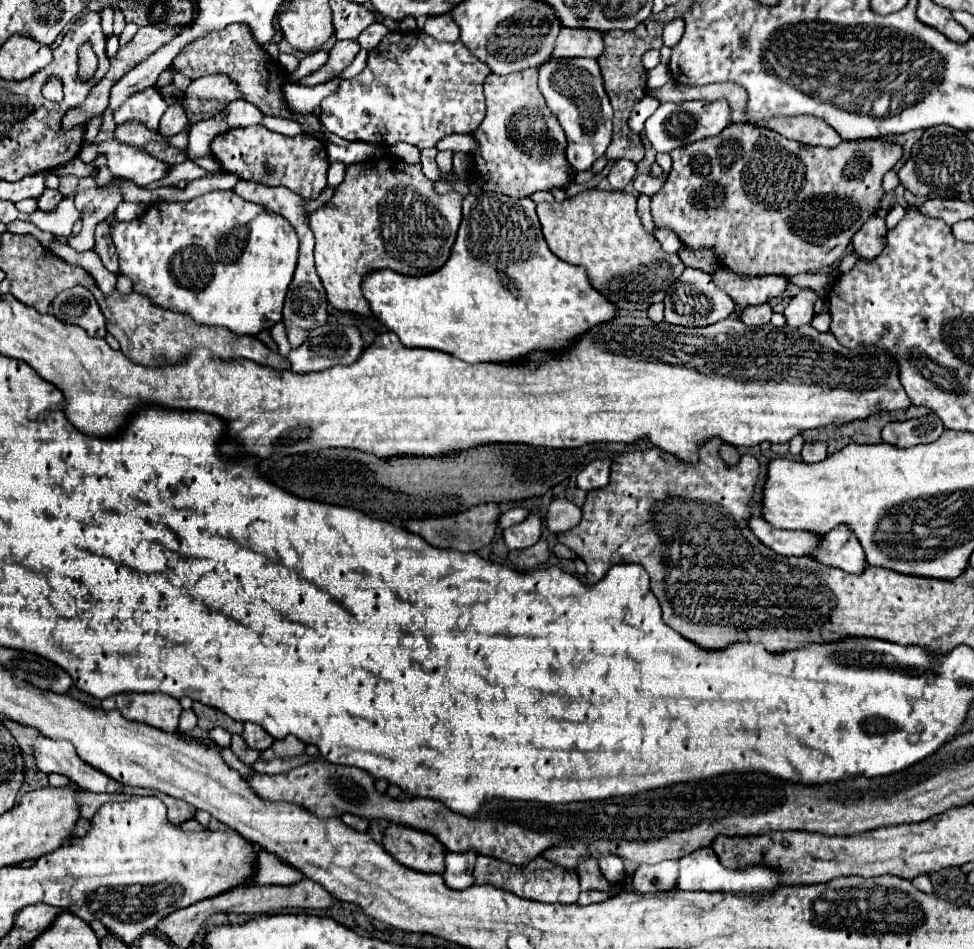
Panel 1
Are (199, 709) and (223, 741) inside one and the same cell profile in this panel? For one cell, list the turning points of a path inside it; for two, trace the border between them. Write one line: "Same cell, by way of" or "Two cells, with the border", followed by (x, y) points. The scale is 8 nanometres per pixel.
Two cells, with the border (208, 731), (215, 728), (222, 728), (225, 729), (227, 732), (233, 734)

